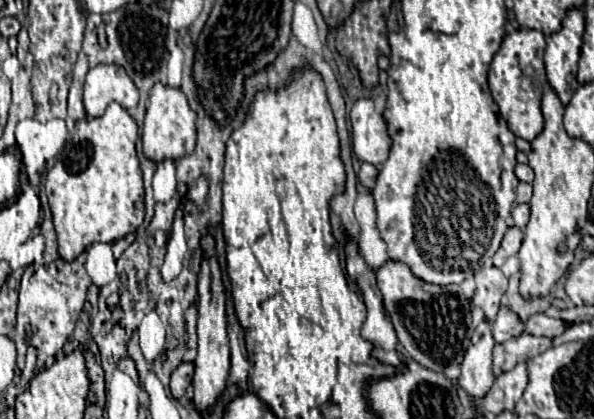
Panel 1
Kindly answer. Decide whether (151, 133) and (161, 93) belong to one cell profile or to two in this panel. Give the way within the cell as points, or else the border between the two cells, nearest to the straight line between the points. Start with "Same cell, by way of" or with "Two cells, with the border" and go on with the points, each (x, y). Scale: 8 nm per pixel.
Same cell, by way of (151, 130)

